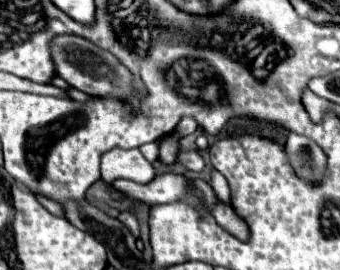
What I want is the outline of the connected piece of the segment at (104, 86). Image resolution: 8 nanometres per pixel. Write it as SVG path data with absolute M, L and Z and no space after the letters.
M74 34L56 36L50 42L50 52L54 58L54 74L66 80L76 90L82 90L90 96L102 96L102 94L104 96L124 96L132 90L130 86L132 74L118 62L118 58L98 48L96 44L92 44L90 40L82 36L74 36Z

